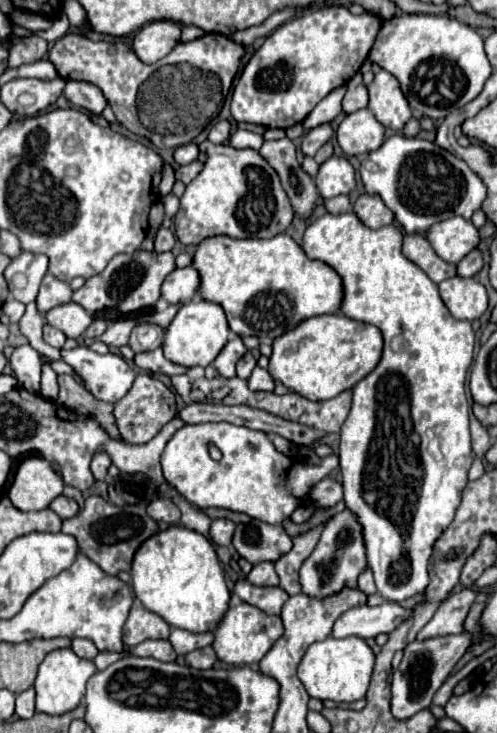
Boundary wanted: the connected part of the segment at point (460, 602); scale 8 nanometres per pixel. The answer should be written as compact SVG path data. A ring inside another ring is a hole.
M463 588L455 594L451 594L447 600L443 600L439 604L431 622L427 622L419 630L417 640L427 640L431 636L449 636L449 634L463 632L465 618L469 614L473 602L477 600L477 596L479 596L479 590L473 590L473 588Z

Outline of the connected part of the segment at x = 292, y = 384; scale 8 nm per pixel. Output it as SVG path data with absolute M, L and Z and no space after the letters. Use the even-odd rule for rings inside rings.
M325 314L309 318L275 338L269 372L307 400L331 400L363 380L379 364L381 352L383 336L377 326L355 322L343 314Z

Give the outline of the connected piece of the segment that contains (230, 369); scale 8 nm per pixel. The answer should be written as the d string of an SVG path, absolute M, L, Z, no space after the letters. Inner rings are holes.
M233 336L227 346L219 352L219 356L213 360L213 366L219 370L223 378L233 378L235 376L235 364L241 360L241 356L247 352L243 338Z

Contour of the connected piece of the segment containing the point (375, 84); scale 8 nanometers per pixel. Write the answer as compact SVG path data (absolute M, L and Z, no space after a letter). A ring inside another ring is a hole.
M379 70L369 84L369 106L375 118L393 130L401 130L413 116L407 98L401 94L399 80L387 70Z

